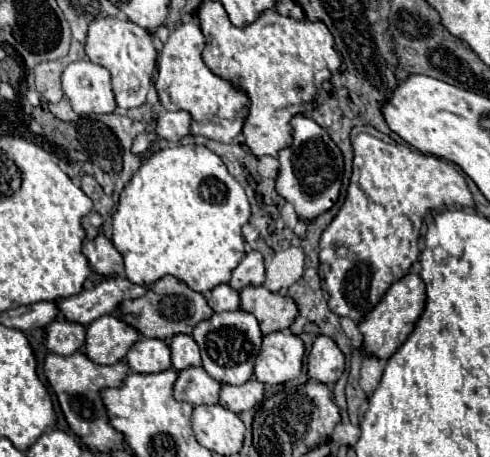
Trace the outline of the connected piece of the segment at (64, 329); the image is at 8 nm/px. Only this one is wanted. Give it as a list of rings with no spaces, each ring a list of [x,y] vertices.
[[[55,319],[47,327],[47,347],[59,355],[73,355],[85,345],[85,331],[87,327],[81,323]]]

